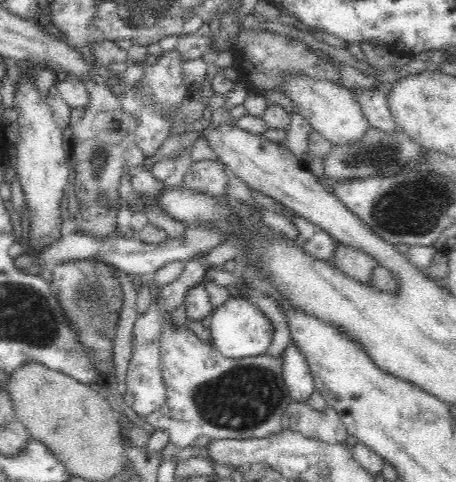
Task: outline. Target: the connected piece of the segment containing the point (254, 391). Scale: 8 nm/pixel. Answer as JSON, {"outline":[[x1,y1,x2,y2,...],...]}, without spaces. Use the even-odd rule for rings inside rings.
{"outline":[[171,315,165,319,160,343,162,378,166,388,166,401,146,417,153,428,168,433,169,441,177,447,187,447,201,435,210,439,263,438,277,433,282,427,283,412,293,398,285,386,281,361,269,354,249,358,231,359,205,344,185,326,172,327]]}

